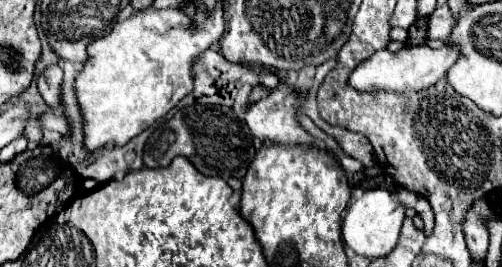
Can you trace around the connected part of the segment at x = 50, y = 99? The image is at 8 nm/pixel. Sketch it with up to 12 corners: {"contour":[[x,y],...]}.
{"contour":[[46,67],[38,91],[50,107],[60,103],[62,69]]}

